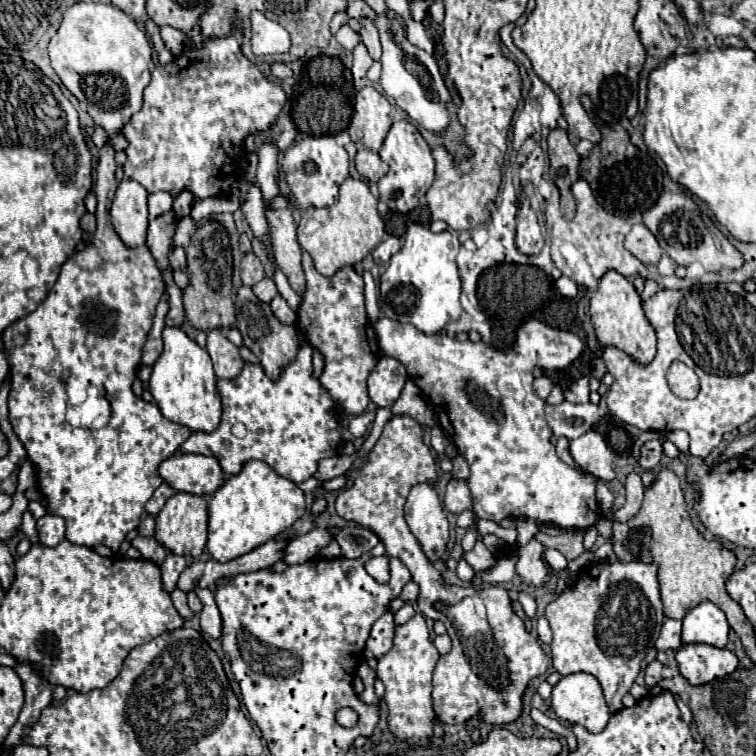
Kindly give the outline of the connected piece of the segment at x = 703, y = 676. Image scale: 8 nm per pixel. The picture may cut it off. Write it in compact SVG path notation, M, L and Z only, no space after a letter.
M705 643L683 645L677 651L675 661L681 675L691 685L705 685L717 677L725 677L739 665L735 653L731 653L729 649L719 649Z

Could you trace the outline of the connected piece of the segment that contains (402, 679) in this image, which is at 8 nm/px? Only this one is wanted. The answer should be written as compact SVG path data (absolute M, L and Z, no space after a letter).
M417 613L409 623L399 625L395 631L395 641L389 653L385 653L379 659L377 677L385 685L385 703L389 709L389 729L391 733L409 743L411 747L429 747L433 737L433 725L435 725L435 711L431 703L431 677L433 667L439 659L439 653L429 637L427 621L421 613Z

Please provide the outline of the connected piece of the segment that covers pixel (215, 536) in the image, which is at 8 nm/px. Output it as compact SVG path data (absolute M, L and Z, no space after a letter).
M249 461L243 465L241 473L229 477L211 497L209 501L209 541L207 551L213 559L227 563L231 559L237 559L251 549L275 539L275 535L283 533L287 527L291 527L301 515L305 513L305 495L303 491L289 479L277 475L267 463L261 461Z

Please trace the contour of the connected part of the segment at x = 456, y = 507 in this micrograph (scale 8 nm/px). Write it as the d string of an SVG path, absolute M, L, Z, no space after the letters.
M449 481L447 485L447 491L445 491L445 509L451 511L451 513L461 513L465 509L471 509L473 507L473 501L471 501L471 493L469 493L469 487L465 481Z

